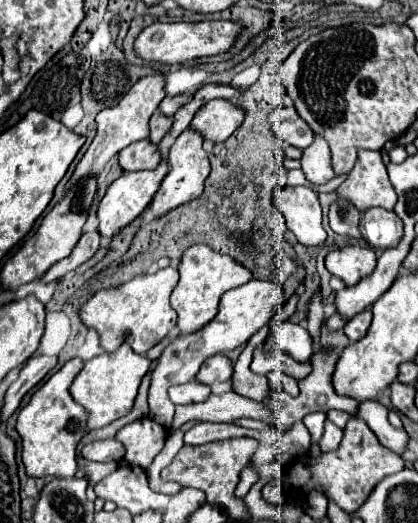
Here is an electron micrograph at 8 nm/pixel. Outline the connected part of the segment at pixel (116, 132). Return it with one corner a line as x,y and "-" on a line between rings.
156,74
156,76
146,76
146,78
140,78
130,90
128,94
120,100
118,106
114,108
106,108
102,110
98,116
96,116
96,122
98,122
98,134
94,138
94,142
90,144
88,152
82,156
82,160
78,162
70,182
66,184
66,192
72,190
72,186
82,180
82,178
96,178
100,176
100,172
104,170
104,166
108,164
110,158
114,158
122,148
130,146
132,142
138,142
138,140
144,140
148,138
148,120
150,116
154,114
154,110
158,108
158,104
162,102
164,98
164,76
162,74

